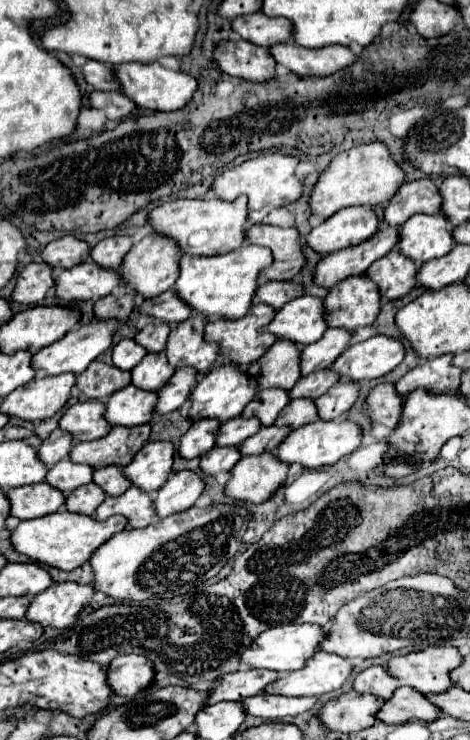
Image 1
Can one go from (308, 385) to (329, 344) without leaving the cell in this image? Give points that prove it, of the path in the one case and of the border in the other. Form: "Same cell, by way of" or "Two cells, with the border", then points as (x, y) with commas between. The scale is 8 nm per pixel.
Two cells, with the border (302, 376), (308, 376), (309, 374), (315, 373), (316, 371), (324, 370), (331, 367)

